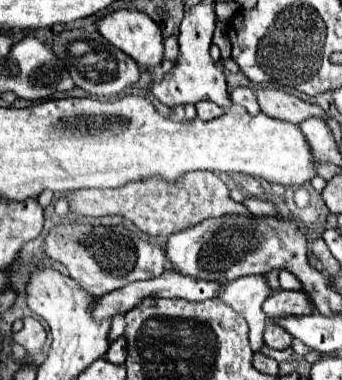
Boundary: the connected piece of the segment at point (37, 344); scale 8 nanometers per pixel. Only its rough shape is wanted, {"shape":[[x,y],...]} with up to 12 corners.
{"shape":[[26,317],[16,333],[30,355],[38,355],[46,343],[46,331],[38,319]]}

